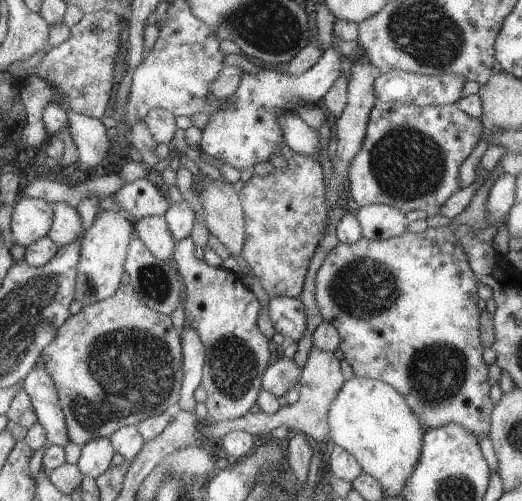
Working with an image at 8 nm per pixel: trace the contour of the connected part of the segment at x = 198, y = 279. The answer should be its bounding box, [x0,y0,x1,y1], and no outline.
[172,237,268,422]

